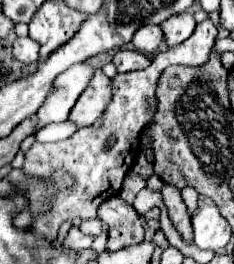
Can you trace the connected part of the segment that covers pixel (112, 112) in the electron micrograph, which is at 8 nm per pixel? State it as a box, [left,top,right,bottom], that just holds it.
[24,20,218,240]

